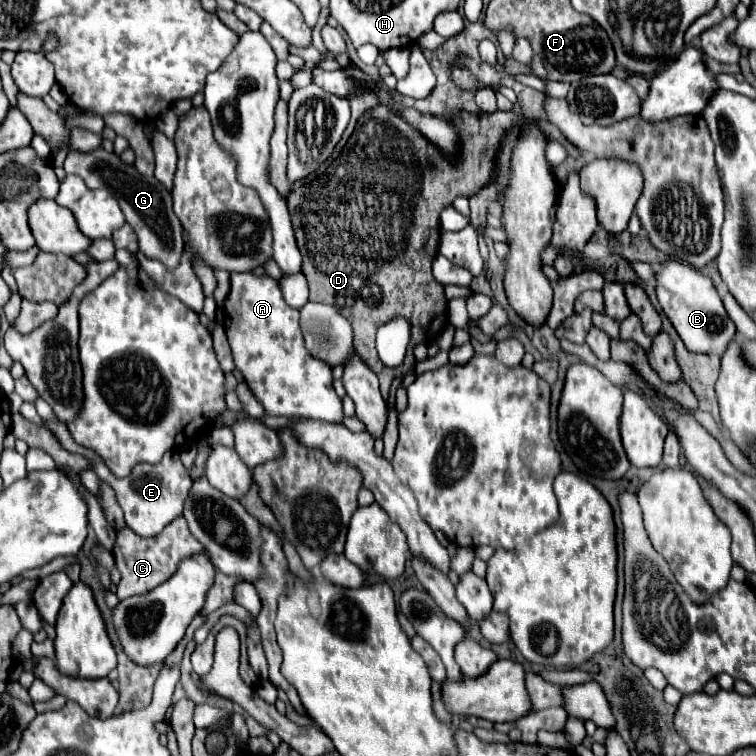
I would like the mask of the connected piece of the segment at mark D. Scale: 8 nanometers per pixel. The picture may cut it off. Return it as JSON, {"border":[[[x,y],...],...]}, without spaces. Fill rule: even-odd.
{"border":[[[376,107],[364,113],[356,129],[342,149],[342,153],[330,163],[326,171],[312,173],[310,177],[296,181],[292,193],[288,195],[288,209],[292,217],[292,229],[304,257],[304,277],[310,285],[310,301],[334,305],[340,315],[344,315],[354,329],[356,353],[358,357],[378,375],[382,397],[388,401],[390,383],[398,375],[406,375],[414,369],[412,349],[418,343],[432,343],[446,325],[446,299],[444,287],[432,275],[432,261],[438,255],[440,243],[440,211],[456,197],[472,197],[482,187],[488,187],[496,169],[496,157],[506,131],[516,123],[516,113],[496,111],[488,117],[484,115],[462,115],[454,125],[462,135],[462,153],[458,165],[452,167],[436,147],[428,145],[426,139],[400,117],[392,115],[386,107]],[[402,315],[410,321],[410,343],[406,359],[400,367],[384,367],[376,353],[376,329]]]}

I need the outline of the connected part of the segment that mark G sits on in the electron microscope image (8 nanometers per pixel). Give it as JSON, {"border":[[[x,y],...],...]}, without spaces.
{"border":[[[70,149],[64,171],[80,175],[84,183],[90,189],[104,187],[112,191],[112,195],[118,199],[120,209],[126,217],[126,223],[134,229],[140,241],[140,251],[150,257],[162,261],[166,267],[176,267],[180,263],[180,257],[184,253],[184,241],[182,241],[182,225],[178,217],[172,211],[172,195],[166,191],[166,187],[156,177],[142,177],[134,165],[126,165],[118,159],[118,155],[108,153],[104,149],[92,151],[88,155],[82,155],[82,151]]]}

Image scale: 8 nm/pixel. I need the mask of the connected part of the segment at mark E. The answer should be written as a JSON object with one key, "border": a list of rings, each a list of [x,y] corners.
{"border":[[[45,420],[46,427],[57,437],[61,445],[72,453],[78,453],[86,457],[96,475],[108,483],[114,489],[116,501],[124,511],[124,519],[126,525],[140,537],[154,537],[158,535],[168,523],[172,523],[176,517],[182,515],[184,509],[184,501],[188,497],[188,491],[192,487],[192,479],[188,475],[188,469],[182,465],[180,457],[176,451],[166,451],[162,461],[156,465],[148,465],[148,463],[138,463],[132,473],[128,477],[114,477],[108,469],[104,460],[97,456],[98,454],[91,450],[76,444],[68,431],[65,423],[57,420]]]}

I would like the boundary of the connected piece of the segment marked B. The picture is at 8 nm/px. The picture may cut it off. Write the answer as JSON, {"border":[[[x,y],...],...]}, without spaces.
{"border":[[[674,259],[664,261],[660,271],[656,271],[656,297],[660,301],[662,311],[672,321],[674,329],[678,331],[678,335],[682,337],[682,341],[692,353],[722,355],[722,351],[734,339],[736,327],[728,317],[716,287],[712,285],[710,277],[702,275],[692,265]]]}

